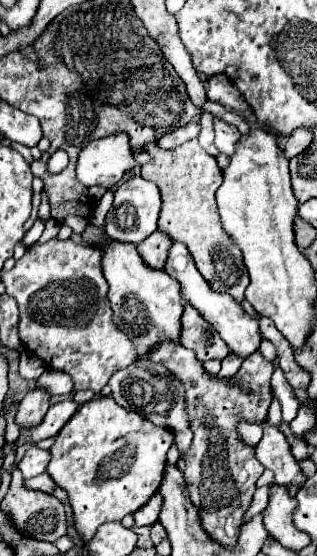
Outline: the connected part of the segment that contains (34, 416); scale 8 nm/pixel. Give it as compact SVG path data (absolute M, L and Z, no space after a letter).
M34 388L30 390L24 400L20 402L20 408L18 408L18 414L16 414L16 424L20 428L30 428L38 422L42 422L42 418L46 416L46 410L50 406L50 394L46 388Z

